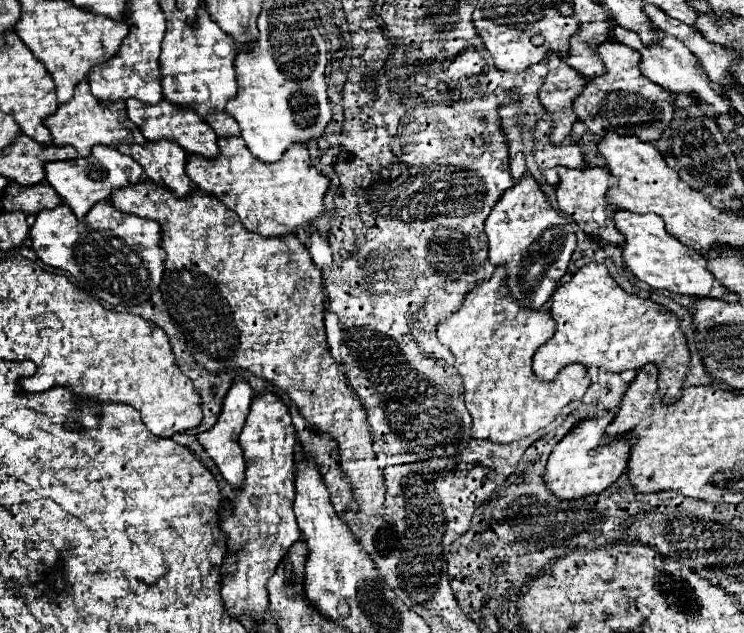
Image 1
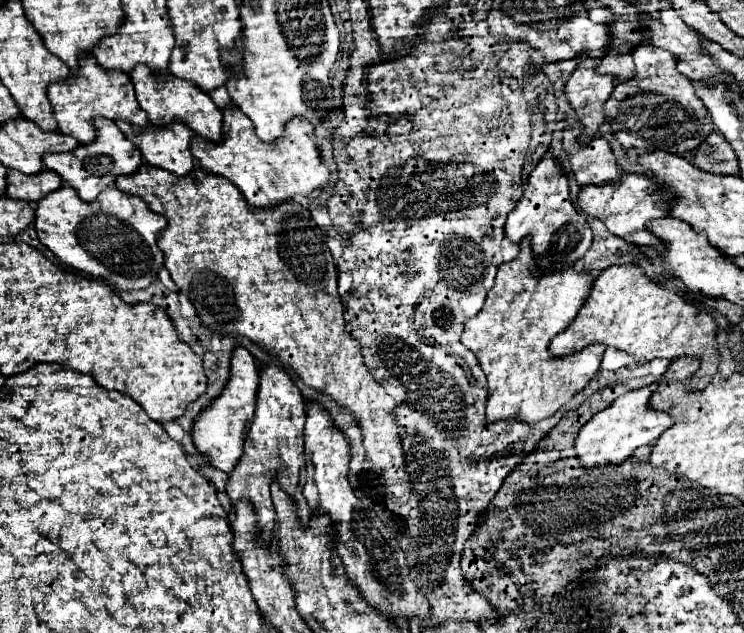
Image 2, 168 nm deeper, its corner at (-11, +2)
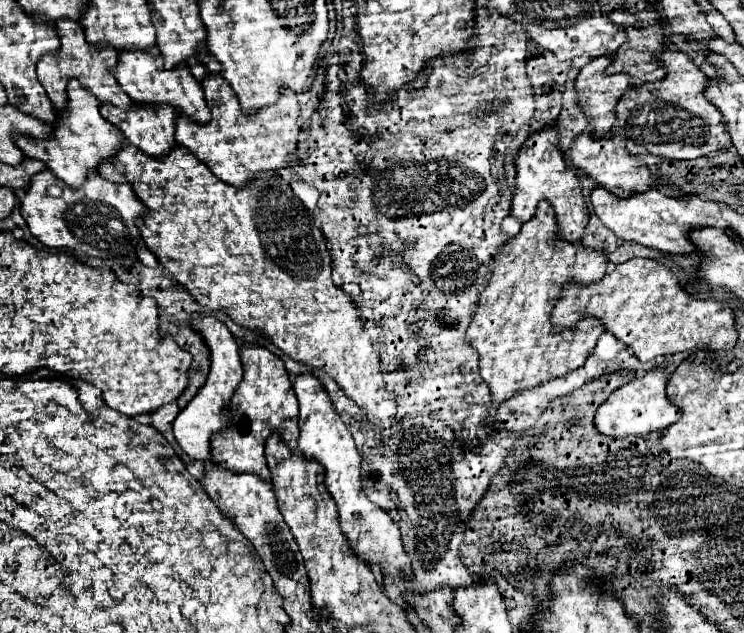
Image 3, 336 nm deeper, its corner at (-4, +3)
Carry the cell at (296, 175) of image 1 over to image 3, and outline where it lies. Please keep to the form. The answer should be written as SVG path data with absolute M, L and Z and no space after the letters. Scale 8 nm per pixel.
M205 50L199 62L203 62L209 70L209 76L201 82L205 90L207 106L213 110L211 122L205 126L197 126L197 122L189 122L187 118L177 120L177 144L189 148L201 162L205 162L211 172L235 186L247 188L257 174L261 172L277 172L281 168L291 168L287 156L297 156L297 136L301 132L297 118L299 118L299 102L297 94L283 90L281 100L273 106L265 106L251 116L245 116L239 108L237 96L233 96L231 86L219 76L219 62Z

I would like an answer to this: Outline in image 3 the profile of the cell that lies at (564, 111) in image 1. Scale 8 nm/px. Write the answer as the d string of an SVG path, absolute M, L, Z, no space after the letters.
M591 74L577 76L575 92L579 108L585 114L591 130L609 132L615 124L615 104L633 86L629 74Z

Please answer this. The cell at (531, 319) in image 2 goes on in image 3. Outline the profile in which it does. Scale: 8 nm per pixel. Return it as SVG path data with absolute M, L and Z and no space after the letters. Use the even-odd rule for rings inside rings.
M539 202L535 216L521 226L521 232L505 244L505 248L495 256L495 268L491 272L491 280L487 288L481 292L477 310L473 314L473 320L467 328L467 344L471 344L479 352L479 370L481 378L487 382L491 390L491 404L499 406L501 402L509 400L511 394L517 394L521 390L529 390L533 386L539 386L543 382L549 382L553 378L561 378L567 372L579 368L585 364L589 354L593 352L599 336L605 332L603 324L597 318L583 318L575 330L563 330L555 332L549 318L551 310L557 304L563 282L573 282L587 286L595 280L601 280L607 270L607 260L601 252L583 248L581 244L569 244L565 240L559 240L555 224L555 212L549 206L549 202ZM549 240L555 240L555 246L549 246ZM571 334L571 338L567 338Z

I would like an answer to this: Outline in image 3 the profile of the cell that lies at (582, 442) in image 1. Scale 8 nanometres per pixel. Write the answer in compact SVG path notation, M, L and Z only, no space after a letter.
M649 370L643 378L635 378L629 384L617 388L597 410L595 428L603 436L643 436L649 432L665 430L677 418L681 418L681 410L673 406L665 396L667 378L663 370Z

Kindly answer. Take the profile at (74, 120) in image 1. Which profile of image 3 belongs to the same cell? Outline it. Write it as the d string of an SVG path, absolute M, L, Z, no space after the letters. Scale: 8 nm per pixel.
M59 20L57 22L57 34L59 34L59 40L61 40L59 54L55 54L55 56L49 54L49 56L41 58L39 64L37 64L37 78L43 84L43 88L49 96L49 100L53 102L57 114L61 114L67 106L67 88L65 86L73 76L81 82L81 86L85 90L89 90L99 100L99 104L111 104L115 108L127 110L133 100L121 90L117 78L113 76L113 68L117 66L119 54L111 46L105 46L105 48L89 46L87 40L85 40L85 34L83 34L83 26L79 22Z

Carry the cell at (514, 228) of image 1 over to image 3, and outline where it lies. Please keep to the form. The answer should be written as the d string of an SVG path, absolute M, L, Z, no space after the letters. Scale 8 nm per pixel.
M541 130L529 136L527 142L521 146L515 164L517 164L517 178L515 178L517 190L511 204L511 216L515 216L519 222L527 222L533 218L537 202L549 200L555 210L559 238L577 244L585 232L589 214L587 214L585 198L581 196L581 184L575 172L565 164L563 154L557 146L557 134L551 130Z

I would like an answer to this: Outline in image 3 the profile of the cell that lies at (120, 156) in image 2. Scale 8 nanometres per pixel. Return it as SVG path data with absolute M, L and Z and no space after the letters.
M75 78L69 80L67 94L69 106L63 112L63 116L57 118L55 136L51 140L35 140L25 136L21 138L17 134L17 146L27 158L45 162L47 168L57 178L61 178L69 188L81 188L87 182L89 172L95 172L103 160L113 158L123 148L125 136L99 114L99 102L93 98L93 94L83 90Z

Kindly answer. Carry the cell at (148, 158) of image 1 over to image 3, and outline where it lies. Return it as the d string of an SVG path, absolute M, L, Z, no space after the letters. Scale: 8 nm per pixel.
M107 104L101 106L101 116L111 122L113 126L117 126L129 144L137 146L141 152L149 154L151 158L163 158L167 156L173 148L175 148L175 126L177 126L177 110L173 110L173 106L131 106L133 110L119 110L119 108L111 108Z

